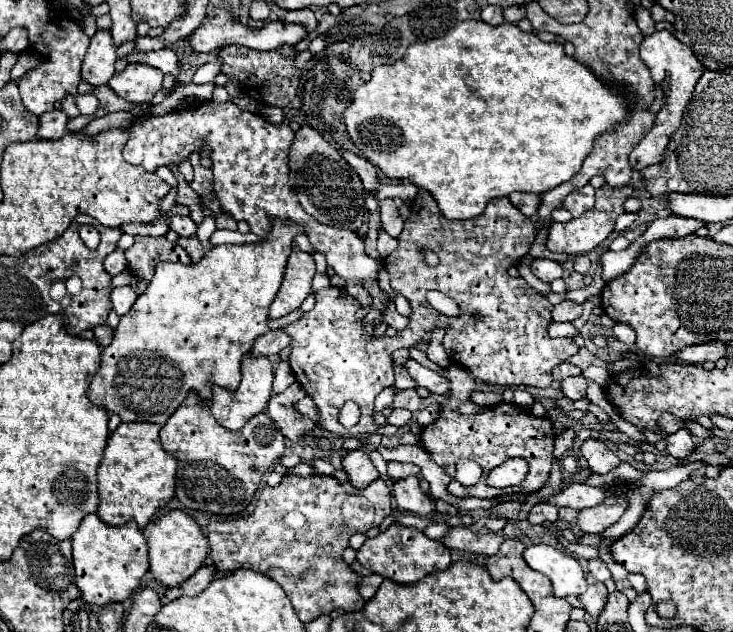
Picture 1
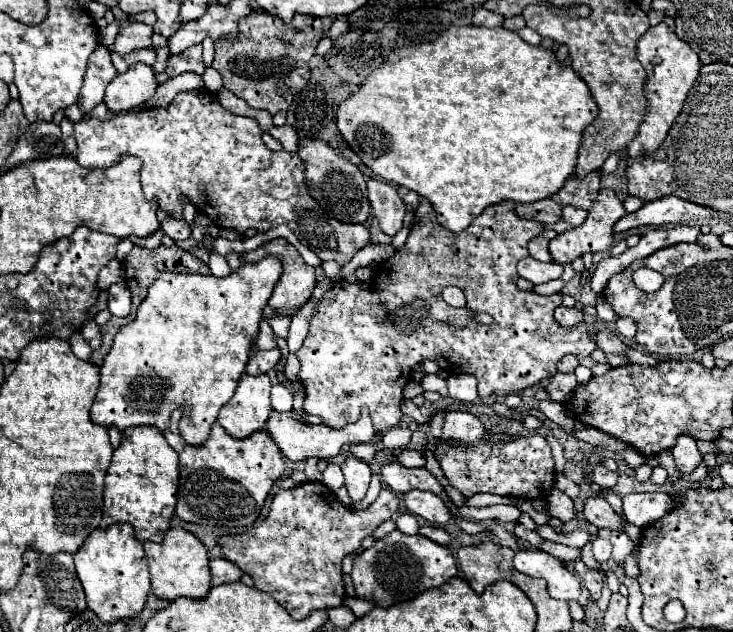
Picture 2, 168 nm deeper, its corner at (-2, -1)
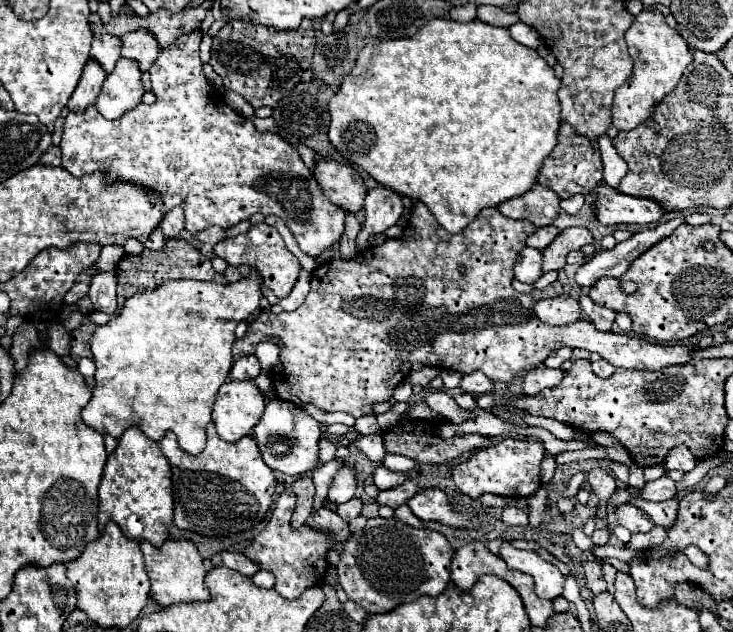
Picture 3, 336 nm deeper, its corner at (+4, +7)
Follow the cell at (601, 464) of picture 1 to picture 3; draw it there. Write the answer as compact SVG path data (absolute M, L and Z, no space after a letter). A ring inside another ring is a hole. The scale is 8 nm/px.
M593 468L593 470L587 474L587 480L589 480L591 490L593 490L593 494L597 496L599 504L607 504L609 498L611 498L611 494L617 490L615 478L613 478L607 470L603 470L603 468Z

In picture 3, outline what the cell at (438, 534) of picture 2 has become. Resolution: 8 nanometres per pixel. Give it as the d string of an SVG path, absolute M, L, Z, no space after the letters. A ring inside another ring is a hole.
M403 504L403 506L399 506L399 508L395 510L395 518L401 520L401 522L405 522L405 524L409 524L409 526L417 526L417 528L423 526L423 522L409 510L407 504Z

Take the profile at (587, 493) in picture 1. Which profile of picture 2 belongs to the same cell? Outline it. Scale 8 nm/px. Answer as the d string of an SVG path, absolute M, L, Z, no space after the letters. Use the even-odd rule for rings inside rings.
M599 496L585 498L583 502L583 516L597 528L611 528L611 530L621 530L623 522L621 516L613 512L613 508Z

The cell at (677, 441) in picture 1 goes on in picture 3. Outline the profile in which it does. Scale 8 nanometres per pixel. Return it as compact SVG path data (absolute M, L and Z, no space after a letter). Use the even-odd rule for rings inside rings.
M675 446L667 458L665 458L665 468L667 470L683 470L683 472L689 472L693 470L697 464L697 460L693 458L693 454L685 448L685 446Z

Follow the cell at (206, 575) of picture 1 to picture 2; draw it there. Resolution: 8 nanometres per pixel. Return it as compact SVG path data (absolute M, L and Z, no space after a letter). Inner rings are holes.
M225 558L209 560L209 568L211 568L211 586L233 582L241 578L241 570L233 562L227 562Z

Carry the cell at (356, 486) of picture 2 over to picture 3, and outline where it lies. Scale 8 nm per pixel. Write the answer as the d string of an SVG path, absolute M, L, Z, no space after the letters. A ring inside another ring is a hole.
M343 466L331 486L329 486L329 492L327 492L327 500L333 502L333 504L343 504L343 502L349 502L355 494L355 486L357 484L357 472L353 466Z

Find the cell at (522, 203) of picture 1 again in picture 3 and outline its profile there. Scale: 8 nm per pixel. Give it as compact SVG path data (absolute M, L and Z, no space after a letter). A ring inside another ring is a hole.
M535 184L529 192L513 200L505 200L497 210L507 218L529 220L533 226L541 228L553 224L559 216L559 196L547 186Z

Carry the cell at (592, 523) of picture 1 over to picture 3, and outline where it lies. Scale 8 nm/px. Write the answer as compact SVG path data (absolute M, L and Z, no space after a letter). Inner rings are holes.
M663 476L659 480L647 482L645 488L641 490L641 498L645 500L653 500L653 502L663 502L663 500L671 500L677 496L677 488L675 482L669 476Z

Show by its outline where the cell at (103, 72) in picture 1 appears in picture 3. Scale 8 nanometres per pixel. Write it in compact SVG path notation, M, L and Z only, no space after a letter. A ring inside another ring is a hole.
M89 60L83 74L81 74L81 80L79 80L69 104L67 104L67 108L71 112L81 114L81 112L85 112L87 106L95 104L95 98L99 96L101 86L105 82L105 76L107 74L101 70L101 66L97 62L93 62L93 60Z

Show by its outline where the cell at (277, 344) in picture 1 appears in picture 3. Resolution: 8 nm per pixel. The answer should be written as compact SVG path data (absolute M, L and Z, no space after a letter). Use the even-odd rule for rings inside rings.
M243 356L237 362L233 362L231 380L251 380L259 376L259 372L261 372L261 366L257 356Z

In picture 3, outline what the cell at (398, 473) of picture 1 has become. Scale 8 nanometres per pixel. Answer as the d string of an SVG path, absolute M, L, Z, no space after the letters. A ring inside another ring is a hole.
M383 464L377 466L375 474L373 474L373 482L379 490L391 490L395 486L401 486L405 480L409 478L409 474L397 474L397 472L391 472L387 470Z

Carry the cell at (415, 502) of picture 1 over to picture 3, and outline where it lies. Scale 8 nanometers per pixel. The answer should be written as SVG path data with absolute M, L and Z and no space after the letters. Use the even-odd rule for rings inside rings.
M429 488L415 494L407 506L419 520L431 520L451 528L479 528L481 526L475 514L461 514L453 510L447 500L447 494L441 492L439 488Z

